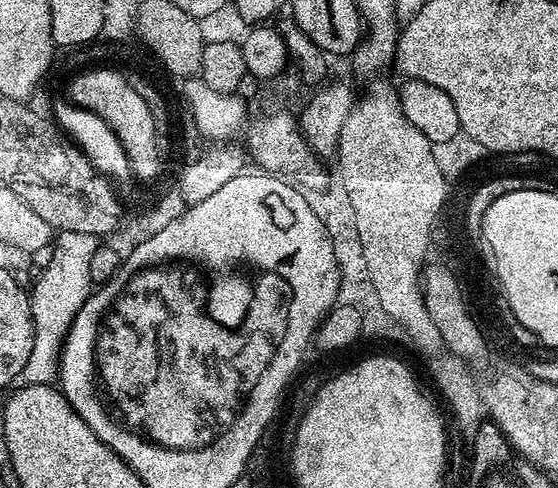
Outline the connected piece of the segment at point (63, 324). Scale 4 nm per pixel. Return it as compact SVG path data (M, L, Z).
M62 231L55 235L55 238L53 239L50 251L52 250L52 254L44 268L44 270L41 272L38 280L35 282L33 288L30 288L29 293L29 300L31 302L31 320L34 322L34 345L33 349L30 350L30 357L26 360L26 366L23 367L23 370L21 370L17 376L17 381L21 385L26 384L52 384L59 375L59 358L60 353L63 351L63 345L64 345L64 339L68 335L68 330L70 325L73 322L73 318L76 317L76 314L78 310L81 309L81 306L85 303L85 301L88 300L89 296L92 292L92 283L90 278L90 260L93 258L94 250L99 248L100 242L99 239L94 235L88 235L88 234L81 234L81 233L75 233L74 231Z

